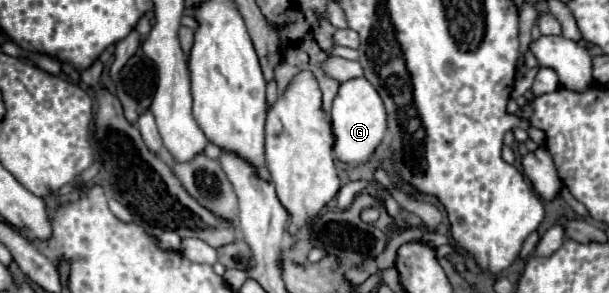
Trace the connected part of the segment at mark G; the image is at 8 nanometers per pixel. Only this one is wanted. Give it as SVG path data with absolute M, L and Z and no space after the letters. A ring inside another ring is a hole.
M356 77L340 85L338 95L334 97L334 103L332 103L330 119L332 119L332 131L334 131L334 155L348 165L358 165L368 161L386 133L384 103L378 91L372 87L372 83L366 77Z

